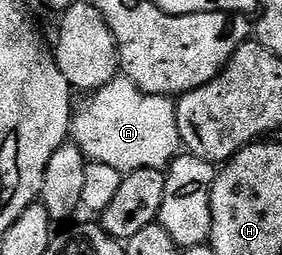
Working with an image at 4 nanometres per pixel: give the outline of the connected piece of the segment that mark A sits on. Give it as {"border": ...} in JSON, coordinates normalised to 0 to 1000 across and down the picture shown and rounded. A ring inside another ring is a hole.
{"border":[[[415,306],[340,349],[298,412],[266,427],[248,506],[252,561],[298,592],[316,631],[376,635],[443,682],[475,667],[592,663],[645,569],[631,525],[624,392],[511,361],[450,306]]]}

